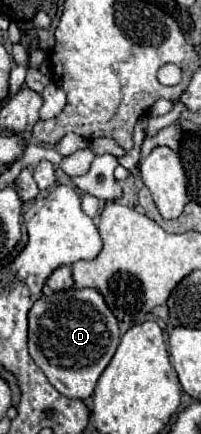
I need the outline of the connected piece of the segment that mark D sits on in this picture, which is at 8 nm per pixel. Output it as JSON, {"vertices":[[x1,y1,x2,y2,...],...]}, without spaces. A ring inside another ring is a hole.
{"vertices":[[70,287,66,291,54,291,52,295,40,297,32,309,28,311,28,349,30,357,36,365,46,373,48,381,66,397,72,399,88,399,98,383,98,377,110,363,116,347,120,343,120,329,114,313,106,307,106,301,100,291,90,287,76,289]]}

